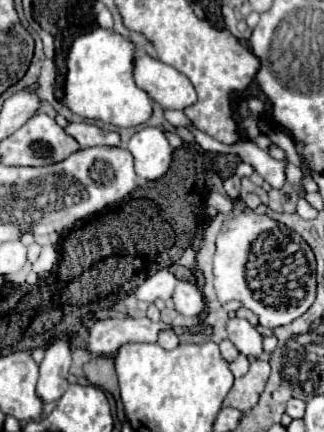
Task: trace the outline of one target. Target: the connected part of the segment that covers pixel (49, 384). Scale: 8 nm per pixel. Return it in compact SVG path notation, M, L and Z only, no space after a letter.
M60 337L46 347L46 357L40 363L40 379L36 385L44 403L56 401L68 389L68 371L72 365L72 337Z

